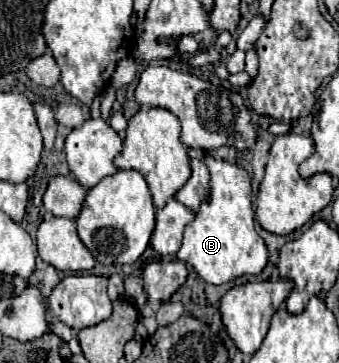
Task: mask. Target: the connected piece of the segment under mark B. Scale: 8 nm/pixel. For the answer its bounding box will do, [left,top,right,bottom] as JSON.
[176,152,268,284]

